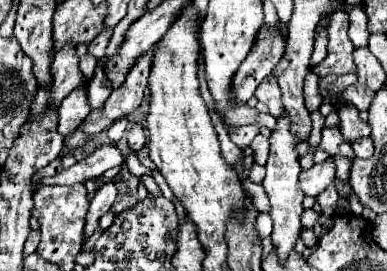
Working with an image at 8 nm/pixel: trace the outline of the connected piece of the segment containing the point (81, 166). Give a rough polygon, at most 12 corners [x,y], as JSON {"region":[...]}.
{"region":[[103,144],[85,160],[41,184],[75,184],[121,166],[115,144]]}

